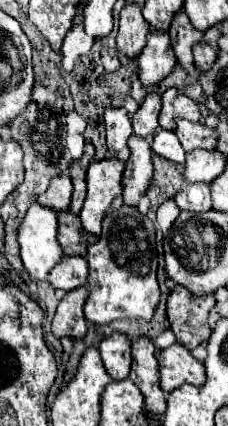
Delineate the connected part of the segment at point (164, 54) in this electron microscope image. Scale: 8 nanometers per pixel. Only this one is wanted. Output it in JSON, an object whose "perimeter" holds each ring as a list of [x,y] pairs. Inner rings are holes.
{"perimeter":[[[152,30],[148,34],[148,42],[138,56],[140,64],[140,82],[144,86],[158,84],[164,76],[168,76],[176,64],[176,54],[172,52],[168,32]]]}

